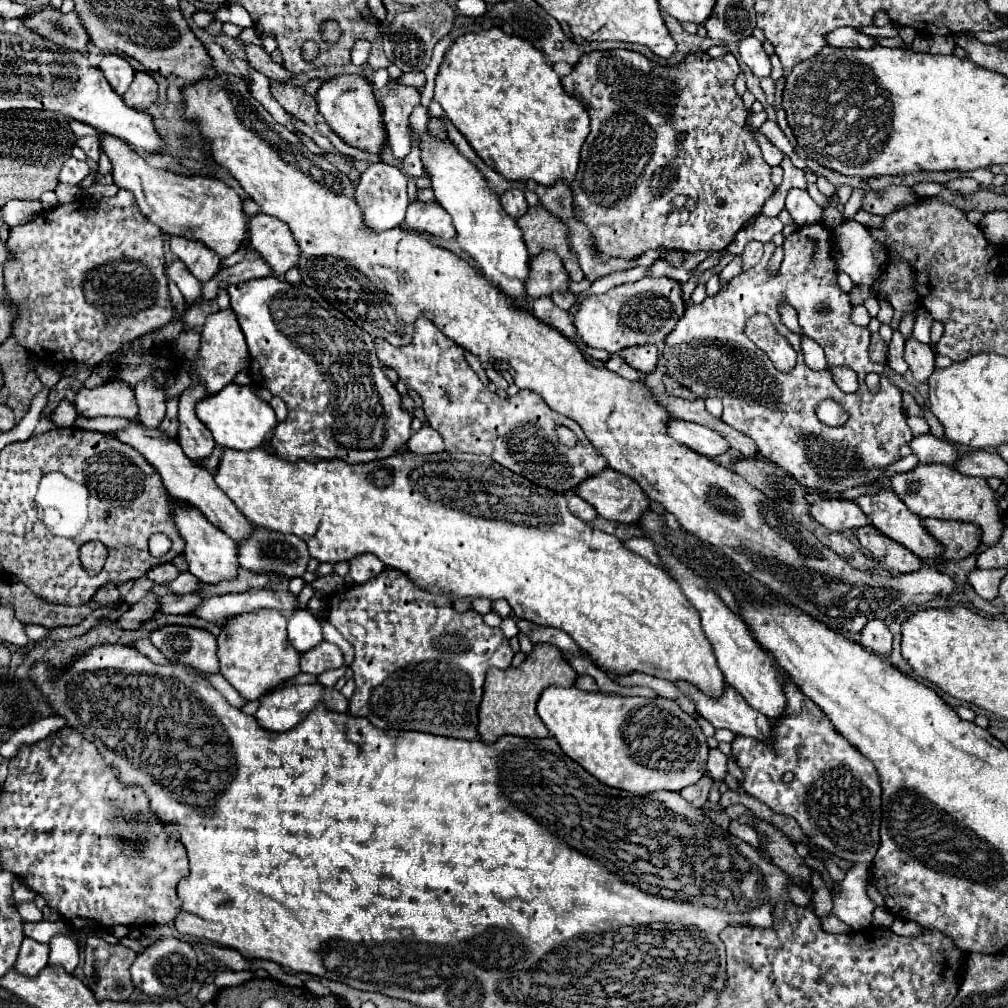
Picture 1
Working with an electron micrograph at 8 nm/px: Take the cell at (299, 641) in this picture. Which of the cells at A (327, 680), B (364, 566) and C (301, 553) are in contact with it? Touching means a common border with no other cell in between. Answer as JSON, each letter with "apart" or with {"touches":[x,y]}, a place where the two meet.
{"A":"apart","B":"apart","C":"apart"}

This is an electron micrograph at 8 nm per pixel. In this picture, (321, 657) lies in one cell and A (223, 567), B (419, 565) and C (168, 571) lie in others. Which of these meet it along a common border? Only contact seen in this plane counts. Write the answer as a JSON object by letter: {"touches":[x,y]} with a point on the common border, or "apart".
{"A":"apart","B":"apart","C":"apart"}

